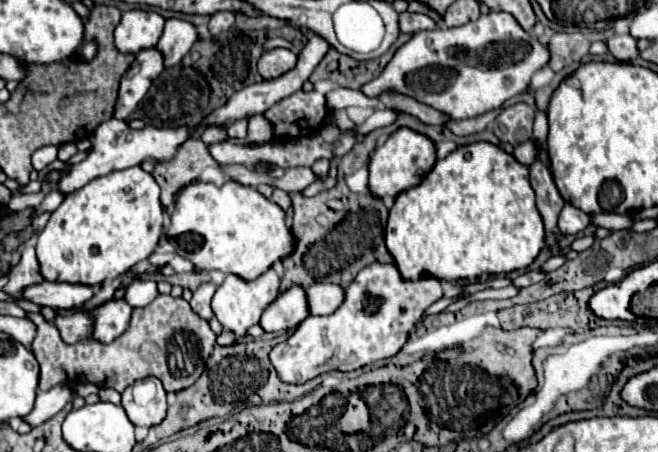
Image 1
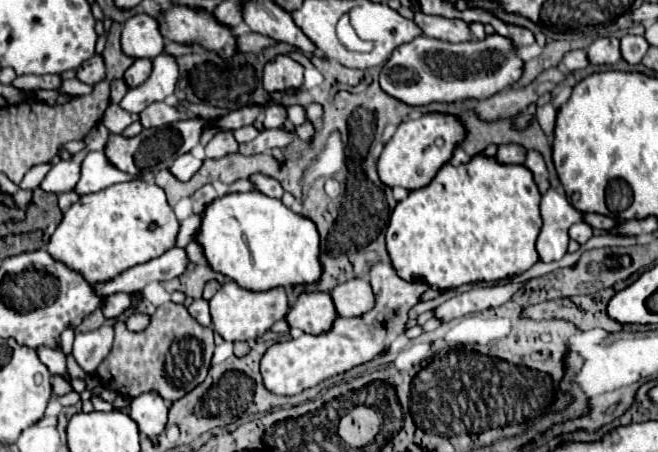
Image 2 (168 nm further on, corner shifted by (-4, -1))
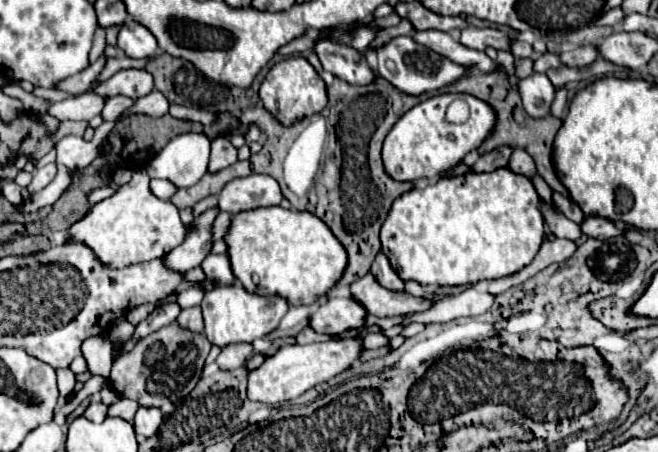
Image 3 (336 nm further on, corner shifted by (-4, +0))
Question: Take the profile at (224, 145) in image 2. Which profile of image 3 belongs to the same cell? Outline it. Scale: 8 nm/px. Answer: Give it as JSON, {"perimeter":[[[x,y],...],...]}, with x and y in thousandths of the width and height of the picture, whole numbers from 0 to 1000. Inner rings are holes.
{"perimeter":[[[330,303],[321,312],[321,352],[318,352],[318,383],[336,378],[360,356],[360,330],[348,316],[345,303]]]}

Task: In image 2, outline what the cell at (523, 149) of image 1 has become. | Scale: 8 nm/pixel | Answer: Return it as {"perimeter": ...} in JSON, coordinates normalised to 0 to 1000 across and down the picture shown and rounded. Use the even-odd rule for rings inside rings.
{"perimeter":[[[767,319],[767,323],[758,323],[758,336],[755,336],[755,354],[764,358],[764,363],[795,363],[798,358],[798,327],[789,323],[789,319]]]}

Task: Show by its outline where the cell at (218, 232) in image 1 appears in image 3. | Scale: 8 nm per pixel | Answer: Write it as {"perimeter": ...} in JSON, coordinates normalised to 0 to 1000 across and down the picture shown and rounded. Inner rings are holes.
{"perimeter":[[[397,458],[354,476],[351,507],[342,524],[348,542],[348,569],[354,608],[366,622],[366,631],[378,648],[391,653],[424,653],[436,662],[439,675],[473,675],[494,657],[509,626],[518,617],[527,591],[527,555],[512,533],[512,524],[500,511],[500,502],[467,467],[442,467],[430,458]]]}

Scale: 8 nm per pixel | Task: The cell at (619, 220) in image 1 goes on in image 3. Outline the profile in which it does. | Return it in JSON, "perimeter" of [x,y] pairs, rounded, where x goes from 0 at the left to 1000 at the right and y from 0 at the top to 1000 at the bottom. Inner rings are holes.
{"perimeter":[[[810,387],[810,392],[807,392],[807,405],[810,405],[813,423],[819,427],[819,436],[822,436],[825,445],[837,449],[837,414],[834,414],[834,409],[819,392],[819,387]]]}

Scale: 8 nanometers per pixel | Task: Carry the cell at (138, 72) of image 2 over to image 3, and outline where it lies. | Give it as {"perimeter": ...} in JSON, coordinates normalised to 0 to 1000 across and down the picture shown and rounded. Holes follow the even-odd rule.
{"perimeter":[[[190,153],[175,162],[166,179],[157,179],[144,206],[153,215],[190,210],[199,219],[220,215],[233,201],[233,170],[220,153]]]}

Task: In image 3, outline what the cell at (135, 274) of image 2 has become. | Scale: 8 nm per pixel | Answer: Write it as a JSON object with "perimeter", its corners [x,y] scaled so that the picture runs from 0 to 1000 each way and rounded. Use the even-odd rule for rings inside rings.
{"perimeter":[[[333,458],[315,462],[290,489],[281,533],[248,569],[248,577],[257,595],[281,604],[299,586],[305,586],[305,577],[315,569],[315,560],[324,546],[321,511],[324,511],[324,489],[330,476],[333,476]]]}

